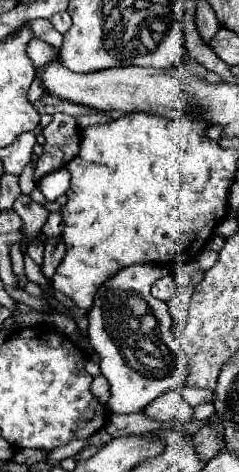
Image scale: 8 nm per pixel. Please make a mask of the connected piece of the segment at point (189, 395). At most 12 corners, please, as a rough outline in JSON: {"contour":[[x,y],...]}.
{"contour":[[180,386],[184,400],[190,406],[210,402],[214,392]]}

